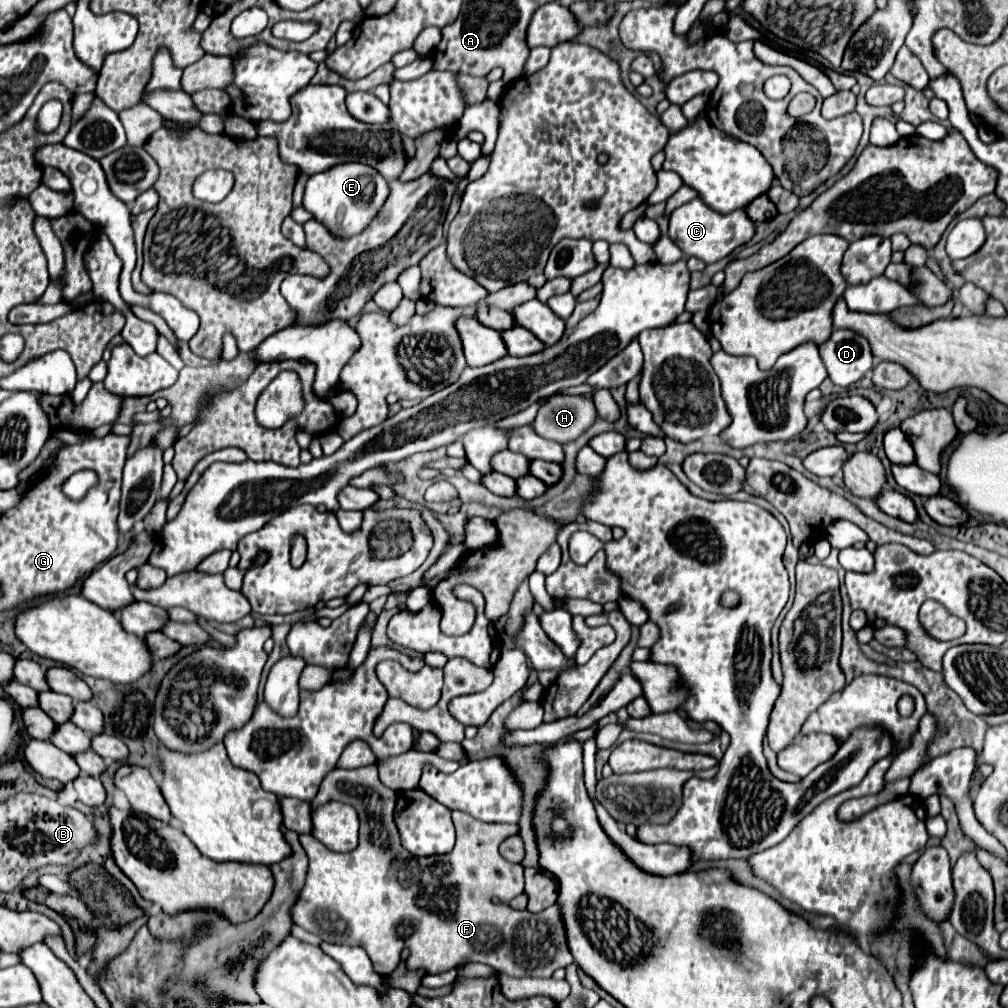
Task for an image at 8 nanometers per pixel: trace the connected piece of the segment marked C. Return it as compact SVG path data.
M698 197L682 207L678 207L670 217L670 239L680 247L680 251L686 257L698 257L704 263L716 263L724 257L728 257L736 247L746 245L756 233L754 223L748 219L744 211L736 213L716 213L714 209L708 209L704 201Z

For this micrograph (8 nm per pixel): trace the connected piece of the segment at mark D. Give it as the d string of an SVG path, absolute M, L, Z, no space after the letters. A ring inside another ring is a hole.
M834 329L820 345L820 355L828 377L838 387L854 385L872 369L870 343L852 329Z

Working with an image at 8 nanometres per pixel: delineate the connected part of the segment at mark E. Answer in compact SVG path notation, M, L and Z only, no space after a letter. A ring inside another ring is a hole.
M342 163L316 173L306 181L302 205L314 213L314 219L328 225L334 235L352 237L360 233L368 221L372 221L372 217L380 211L380 205L384 205L384 197L388 197L388 185L374 167L362 163Z

